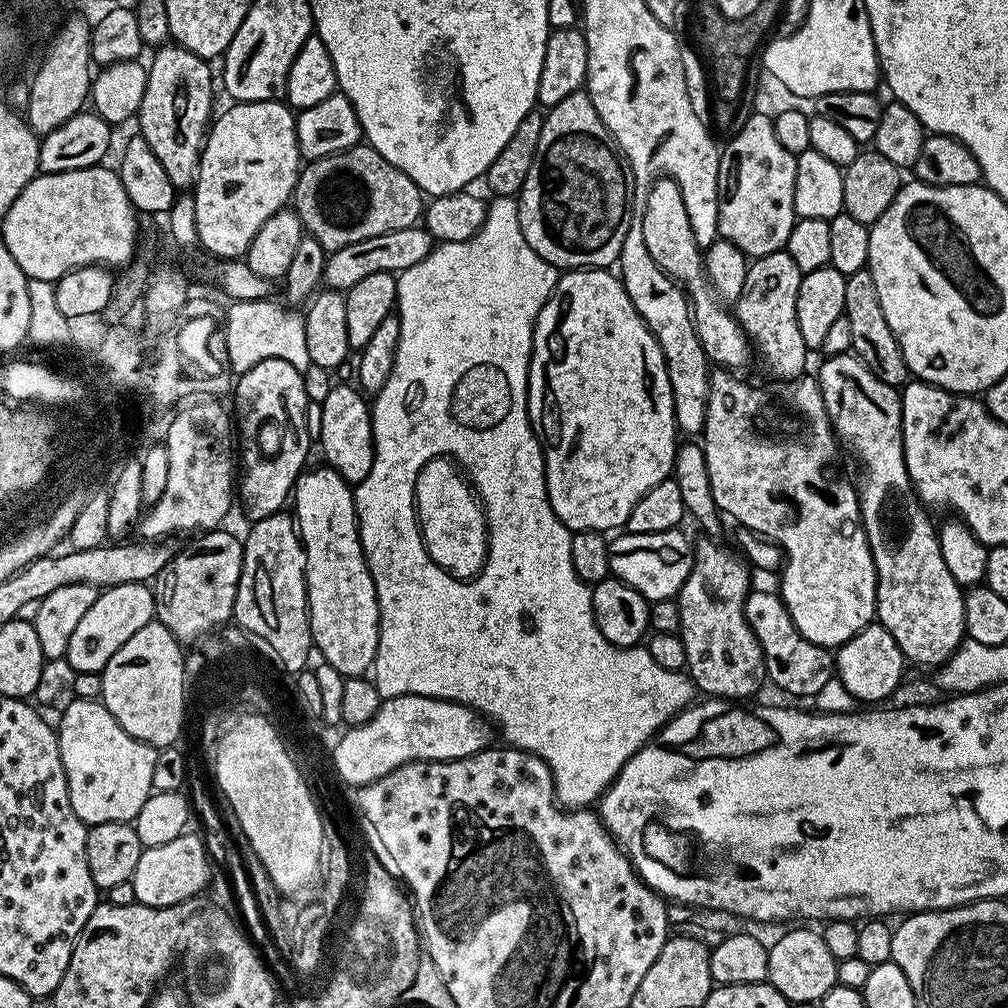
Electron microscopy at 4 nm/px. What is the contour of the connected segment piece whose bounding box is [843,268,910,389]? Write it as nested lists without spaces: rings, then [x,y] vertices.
[[[867,268],[846,278],[846,306],[843,315],[850,322],[852,352],[868,367],[870,374],[891,388],[899,389],[907,384],[910,379],[908,363],[894,338],[894,330],[890,330],[890,322],[886,322],[886,314],[882,314],[882,302],[878,302],[878,286],[874,286],[874,278]]]

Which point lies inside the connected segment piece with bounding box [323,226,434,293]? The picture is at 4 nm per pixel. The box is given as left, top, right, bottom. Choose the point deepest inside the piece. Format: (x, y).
(397, 250)

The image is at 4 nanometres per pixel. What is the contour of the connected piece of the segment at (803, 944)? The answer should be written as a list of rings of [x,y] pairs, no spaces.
[[[792,926],[768,948],[768,979],[793,1005],[819,1002],[826,990],[836,987],[836,966],[838,961],[830,954],[823,935],[812,926]]]

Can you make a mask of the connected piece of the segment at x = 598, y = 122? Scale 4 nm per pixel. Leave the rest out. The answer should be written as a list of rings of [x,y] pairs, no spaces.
[[[587,91],[562,98],[562,102],[547,109],[530,174],[526,174],[526,182],[518,194],[521,228],[526,242],[546,263],[559,270],[611,269],[617,263],[633,215],[628,210],[628,199],[632,196],[632,180],[628,174],[624,153],[602,118],[598,118],[598,110],[594,110],[594,102]]]

